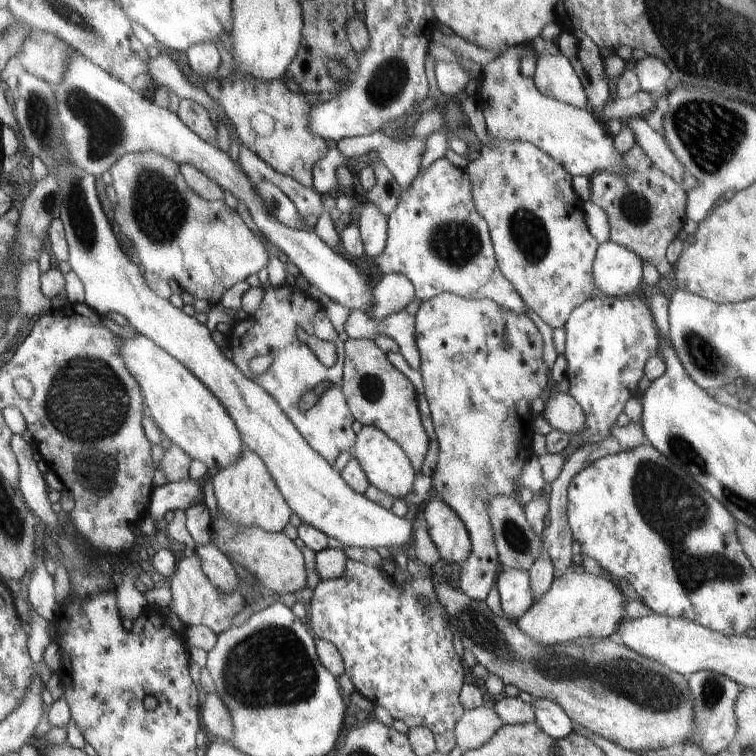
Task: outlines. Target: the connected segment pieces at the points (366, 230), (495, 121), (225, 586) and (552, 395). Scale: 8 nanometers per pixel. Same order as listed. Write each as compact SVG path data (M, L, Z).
M370 202L362 205L358 220L367 259L376 258L387 244L387 217Z
M523 45L507 48L488 63L478 79L474 102L484 115L486 130L500 142L530 142L548 154L570 176L591 177L600 170L626 174L622 156L605 125L588 109L566 104L538 90L533 78L520 72L520 58L530 52Z
M212 543L198 546L195 554L201 562L204 574L218 590L226 594L239 590L240 580L232 563L216 546L212 546Z
M550 388L544 397L543 414L554 430L578 434L586 426L586 416L576 399L570 394Z

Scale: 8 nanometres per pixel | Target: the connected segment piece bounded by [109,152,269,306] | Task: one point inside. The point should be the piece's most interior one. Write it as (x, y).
(205, 246)

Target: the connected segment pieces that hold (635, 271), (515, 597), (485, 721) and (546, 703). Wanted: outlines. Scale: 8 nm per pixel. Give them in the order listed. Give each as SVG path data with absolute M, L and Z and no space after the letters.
M603 242L592 263L592 278L600 294L618 298L633 294L643 280L642 261L624 246Z
M504 568L498 573L495 585L502 610L513 621L526 614L535 603L528 572Z
M482 705L472 710L465 710L455 726L457 746L462 751L476 750L484 746L484 743L504 725L492 708Z
M536 698L531 702L536 723L552 738L566 738L573 731L571 718L558 706L546 698Z

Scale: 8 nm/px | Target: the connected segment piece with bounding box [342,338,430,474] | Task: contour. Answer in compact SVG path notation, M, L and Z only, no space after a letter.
M349 338L343 344L345 361L342 392L353 418L363 425L374 425L398 442L406 452L415 474L418 474L426 458L430 441L420 421L415 386L405 374L392 366L387 353L380 350L373 340Z

